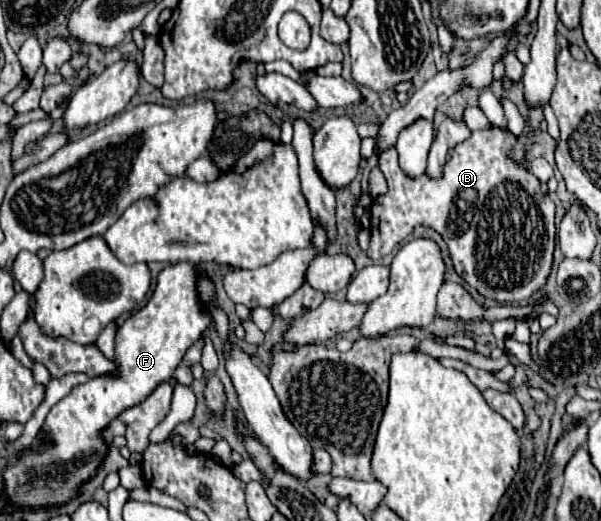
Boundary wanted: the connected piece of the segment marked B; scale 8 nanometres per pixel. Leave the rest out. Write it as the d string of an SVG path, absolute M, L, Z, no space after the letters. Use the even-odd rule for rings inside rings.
M490 126L484 132L472 132L472 136L460 142L450 160L444 166L442 178L430 178L422 174L418 178L410 178L398 166L398 152L394 146L380 154L378 166L388 182L388 192L374 198L372 202L372 240L368 248L368 256L378 260L394 250L394 246L404 240L414 226L430 226L442 234L448 244L448 250L454 260L456 272L480 294L486 298L494 298L498 302L520 302L530 298L536 290L546 284L552 266L554 252L554 202L548 194L542 192L540 182L534 174L522 168L510 154L518 136L514 136L508 128L498 130L498 126Z

